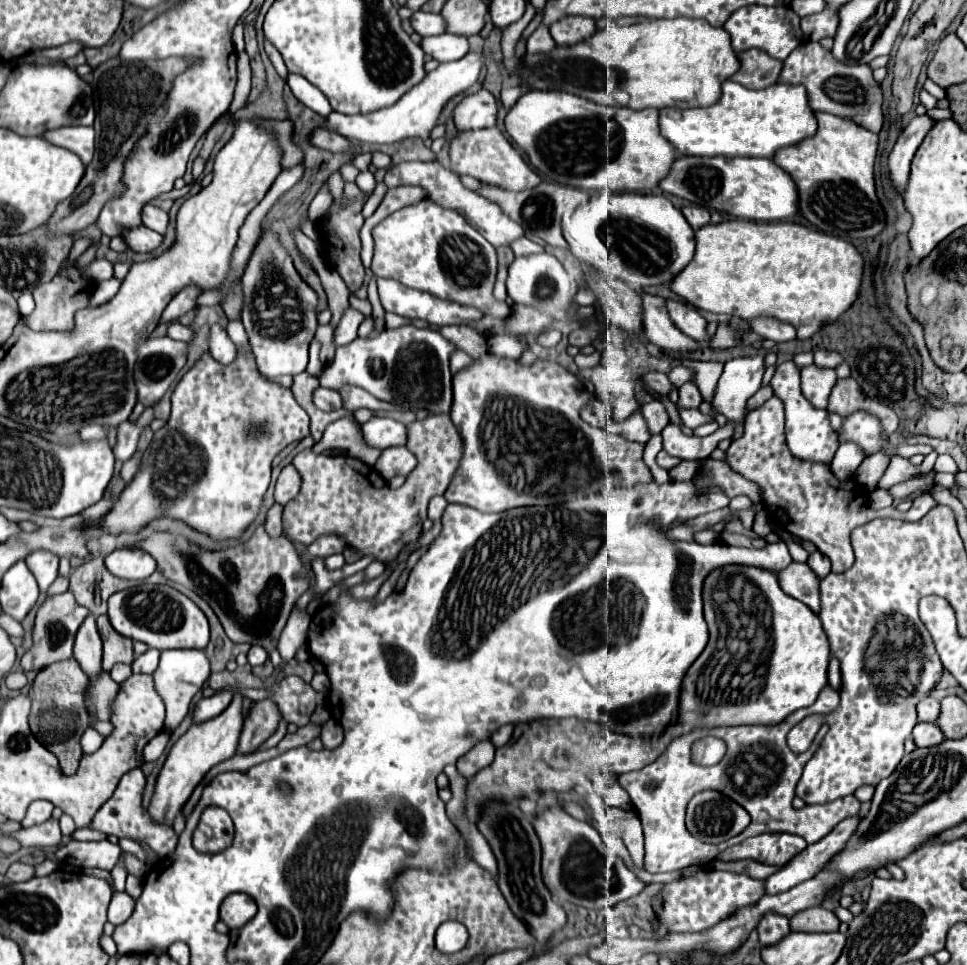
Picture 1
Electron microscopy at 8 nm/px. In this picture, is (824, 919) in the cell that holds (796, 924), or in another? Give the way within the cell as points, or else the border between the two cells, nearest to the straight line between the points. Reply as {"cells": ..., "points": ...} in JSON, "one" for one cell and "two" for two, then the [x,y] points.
{"cells":"one","points":[[809,913],[824,916]]}

